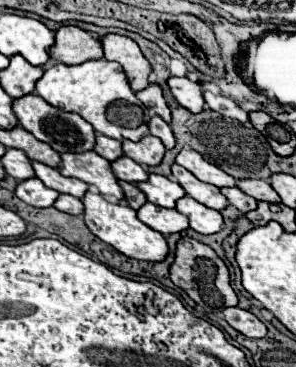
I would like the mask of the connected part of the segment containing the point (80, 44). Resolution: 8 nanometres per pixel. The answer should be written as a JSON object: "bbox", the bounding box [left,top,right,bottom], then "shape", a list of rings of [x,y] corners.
{"bbox":[50,25,102,65],"shape":[[[62,25],[56,31],[56,45],[50,51],[52,59],[64,65],[80,65],[82,61],[102,59],[102,43],[98,37],[74,25]]]}

